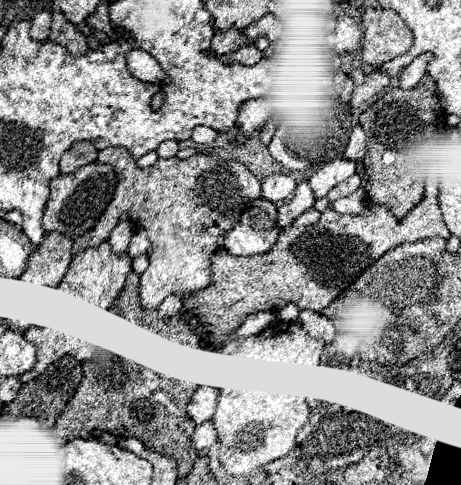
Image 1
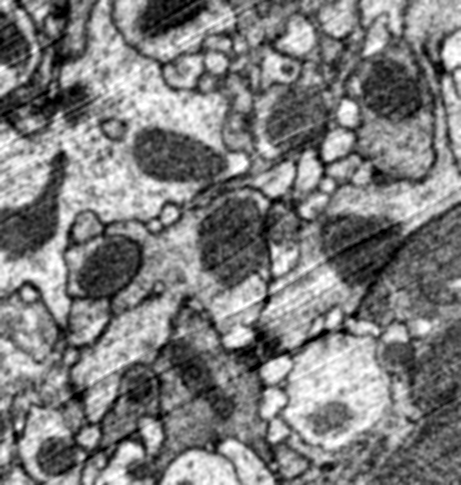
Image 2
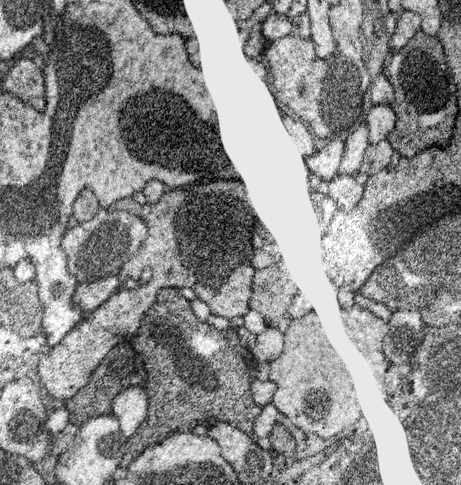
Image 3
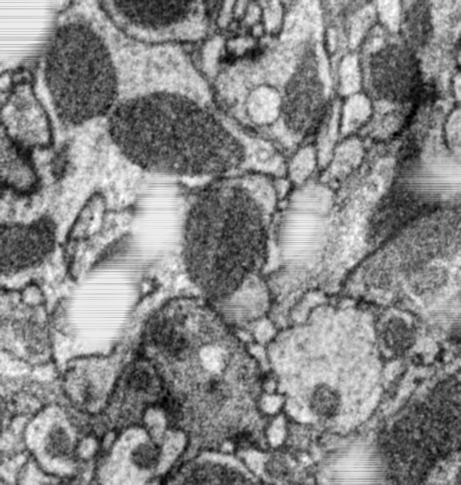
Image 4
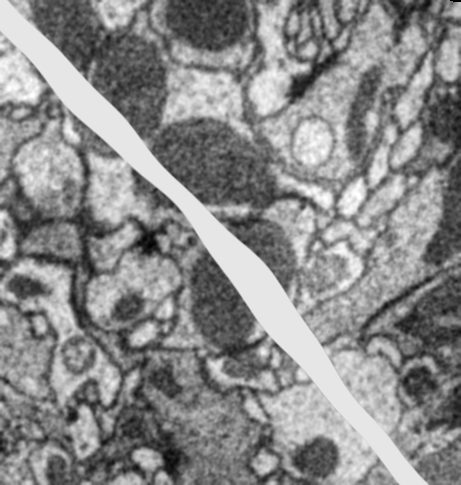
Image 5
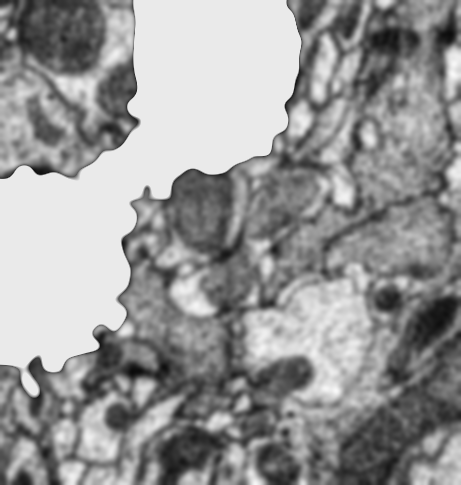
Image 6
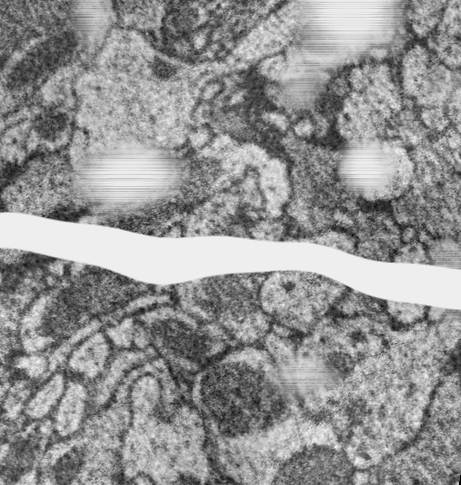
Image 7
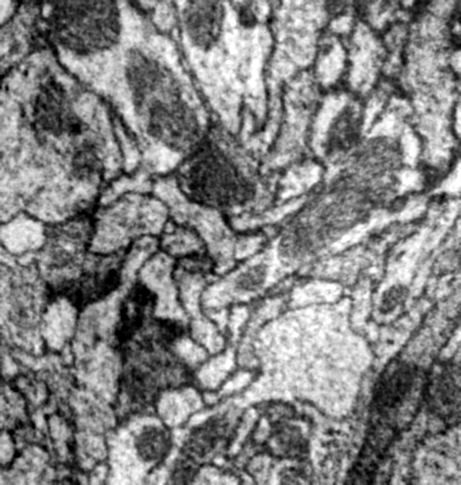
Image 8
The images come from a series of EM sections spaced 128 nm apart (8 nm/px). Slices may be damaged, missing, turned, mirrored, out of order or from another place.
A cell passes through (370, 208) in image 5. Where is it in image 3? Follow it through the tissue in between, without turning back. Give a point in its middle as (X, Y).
(376, 158)

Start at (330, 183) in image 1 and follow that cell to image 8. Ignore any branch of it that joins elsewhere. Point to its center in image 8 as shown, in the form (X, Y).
(367, 52)

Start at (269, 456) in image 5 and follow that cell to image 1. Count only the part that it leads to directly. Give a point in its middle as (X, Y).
(204, 401)

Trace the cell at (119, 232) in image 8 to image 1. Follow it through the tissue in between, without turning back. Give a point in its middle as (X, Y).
(76, 204)

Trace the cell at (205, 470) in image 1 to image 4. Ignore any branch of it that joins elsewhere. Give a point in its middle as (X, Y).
(299, 436)

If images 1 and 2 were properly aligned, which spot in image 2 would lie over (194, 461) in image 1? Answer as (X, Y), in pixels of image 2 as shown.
(279, 454)

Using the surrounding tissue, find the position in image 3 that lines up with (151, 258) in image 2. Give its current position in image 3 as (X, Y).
(138, 245)

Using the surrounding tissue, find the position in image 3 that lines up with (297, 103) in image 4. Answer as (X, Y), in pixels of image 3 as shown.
(335, 90)

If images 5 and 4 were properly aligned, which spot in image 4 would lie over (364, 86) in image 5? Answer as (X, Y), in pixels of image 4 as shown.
(309, 42)

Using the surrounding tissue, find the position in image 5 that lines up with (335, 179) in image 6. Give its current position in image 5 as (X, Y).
(389, 242)

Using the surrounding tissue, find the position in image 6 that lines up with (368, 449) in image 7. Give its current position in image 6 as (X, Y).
(14, 67)

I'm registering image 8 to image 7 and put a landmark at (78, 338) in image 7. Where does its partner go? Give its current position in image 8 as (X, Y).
(346, 157)

